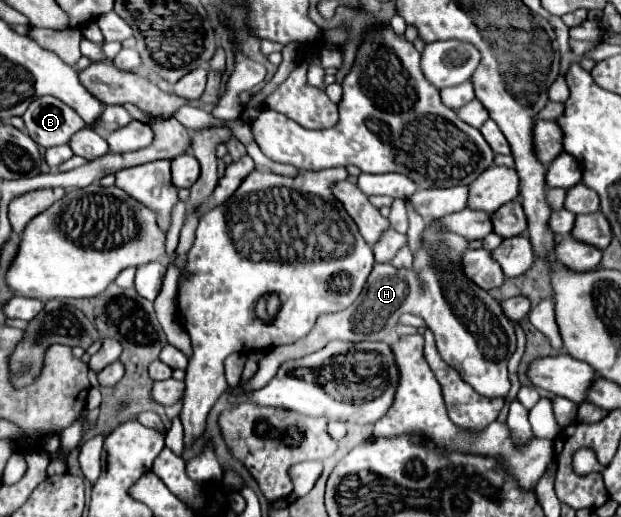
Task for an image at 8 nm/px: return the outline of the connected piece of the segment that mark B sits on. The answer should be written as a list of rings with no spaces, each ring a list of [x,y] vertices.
[[[54,96],[36,98],[22,118],[26,122],[26,132],[42,148],[68,144],[70,136],[86,126],[76,110]]]

